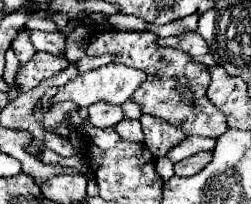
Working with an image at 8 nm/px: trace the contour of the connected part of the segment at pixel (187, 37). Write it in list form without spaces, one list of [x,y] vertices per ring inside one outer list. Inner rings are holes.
[[[189,31],[189,33],[183,33],[183,35],[175,35],[175,37],[167,37],[167,39],[159,39],[159,45],[173,47],[173,49],[179,49],[179,51],[187,53],[195,63],[209,65],[207,61],[215,61],[209,55],[209,47],[203,41],[203,37],[199,33],[195,33],[195,31]]]

